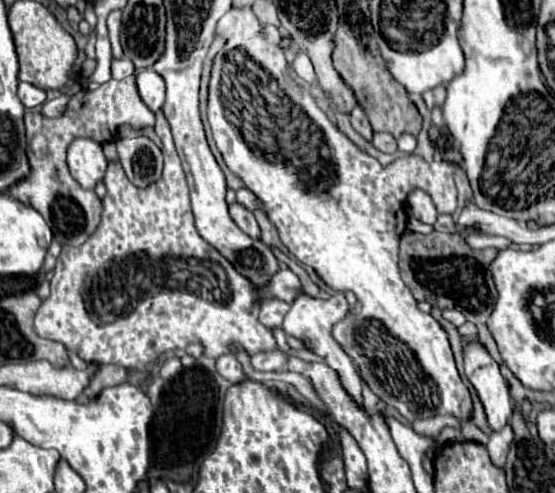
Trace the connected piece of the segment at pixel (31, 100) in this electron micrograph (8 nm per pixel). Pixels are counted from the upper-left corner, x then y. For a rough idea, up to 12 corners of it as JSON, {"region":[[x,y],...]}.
{"region":[[19,83],[17,91],[27,109],[43,105],[47,101],[45,91]]}

